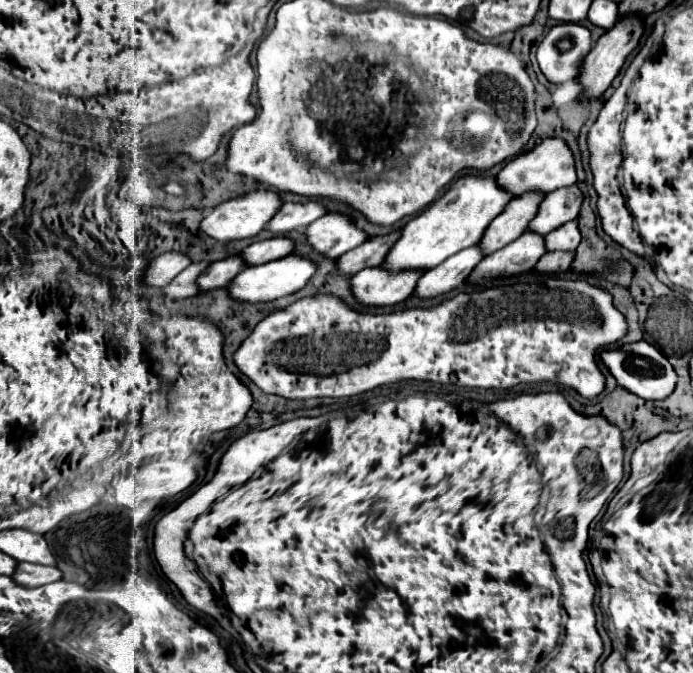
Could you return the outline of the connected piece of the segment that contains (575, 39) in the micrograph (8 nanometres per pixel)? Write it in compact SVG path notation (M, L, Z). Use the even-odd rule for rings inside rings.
M579 23L555 25L537 49L539 69L551 83L573 81L591 47L593 41L587 27Z

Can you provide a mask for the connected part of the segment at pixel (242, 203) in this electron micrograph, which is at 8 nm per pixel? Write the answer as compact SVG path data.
M257 189L249 195L225 201L217 207L213 207L211 211L205 213L203 221L201 221L201 231L219 241L219 243L229 243L229 241L239 241L239 239L247 239L247 237L255 237L269 221L269 217L273 217L277 213L277 209L281 207L281 199L279 193L269 191L269 189Z

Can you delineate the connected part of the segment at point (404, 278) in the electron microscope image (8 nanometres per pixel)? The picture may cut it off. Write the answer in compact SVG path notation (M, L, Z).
M381 267L363 269L351 277L351 289L363 307L391 307L405 301L423 271L387 271Z

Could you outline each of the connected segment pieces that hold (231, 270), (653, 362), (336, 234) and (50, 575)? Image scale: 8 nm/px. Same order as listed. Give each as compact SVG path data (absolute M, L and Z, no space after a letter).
M233 255L227 259L221 259L217 263L211 263L209 269L205 269L205 273L201 273L201 277L197 277L197 285L199 285L199 293L205 293L205 289L221 289L227 287L229 281L245 267L243 259Z
M635 341L635 343L627 343L613 351L601 351L601 361L607 365L607 369L611 371L619 387L643 399L665 399L675 389L677 373L673 371L671 363L647 341Z
M329 213L313 221L305 229L305 237L311 249L329 259L341 257L343 253L355 249L367 239L367 235L357 229L355 223L351 223L345 215L339 213Z
M17 563L15 573L11 575L15 583L23 587L41 587L61 579L61 571L57 567L45 567L35 563Z

